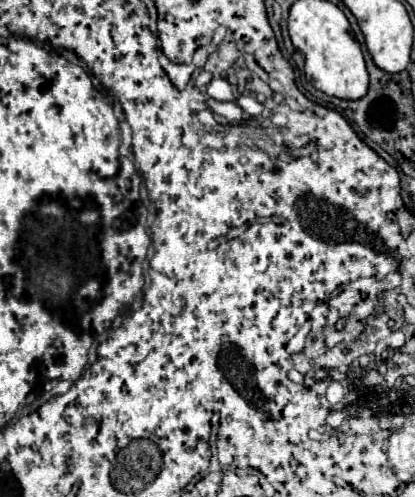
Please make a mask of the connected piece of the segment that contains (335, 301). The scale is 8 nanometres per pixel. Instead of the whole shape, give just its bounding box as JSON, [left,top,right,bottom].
[329,288,365,316]

